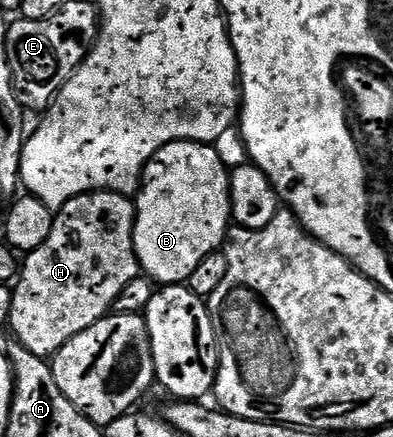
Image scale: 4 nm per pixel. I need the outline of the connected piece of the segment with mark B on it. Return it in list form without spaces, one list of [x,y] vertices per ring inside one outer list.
[[[174,140],[148,161],[134,205],[134,258],[137,267],[155,285],[185,285],[196,266],[223,247],[231,227],[230,172],[220,162],[220,154],[216,154],[213,144]]]

